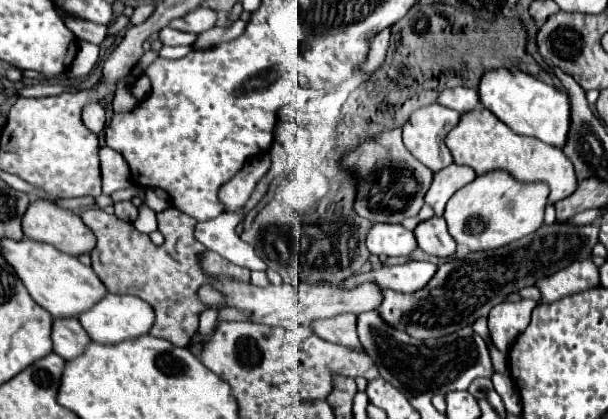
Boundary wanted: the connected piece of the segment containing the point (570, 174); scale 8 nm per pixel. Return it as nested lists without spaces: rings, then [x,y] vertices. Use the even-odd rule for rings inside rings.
[[[485,107],[461,115],[459,125],[449,131],[445,143],[453,155],[453,161],[457,165],[471,167],[477,175],[485,175],[489,171],[501,169],[521,183],[537,183],[537,181],[547,183],[551,205],[557,203],[557,199],[565,199],[577,189],[577,177],[573,165],[569,163],[569,159],[561,149],[541,143],[535,137],[521,137],[513,133],[503,121],[499,121]]]

